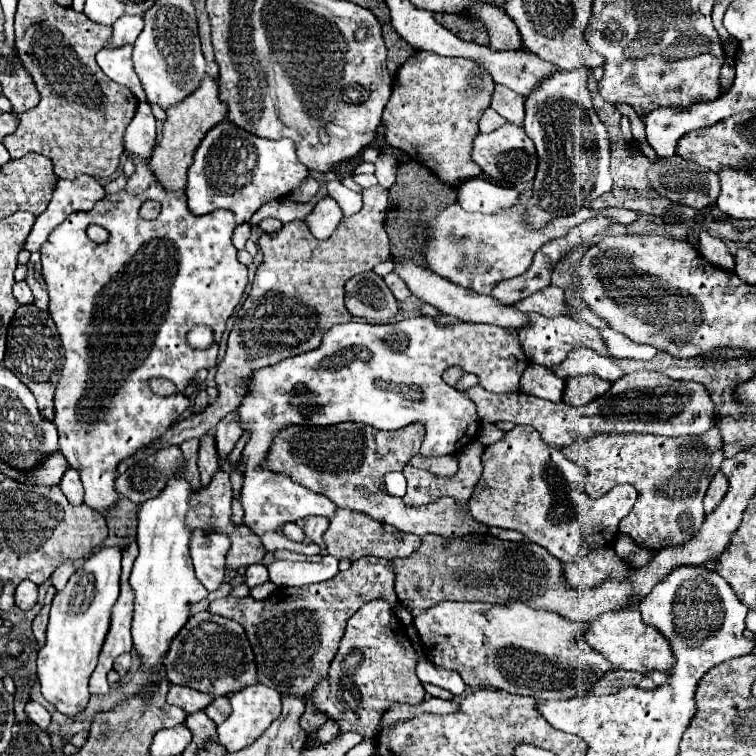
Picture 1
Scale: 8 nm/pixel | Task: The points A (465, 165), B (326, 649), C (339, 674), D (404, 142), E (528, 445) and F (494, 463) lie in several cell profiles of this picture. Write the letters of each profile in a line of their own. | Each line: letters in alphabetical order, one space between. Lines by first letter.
A D
B
C
E F

